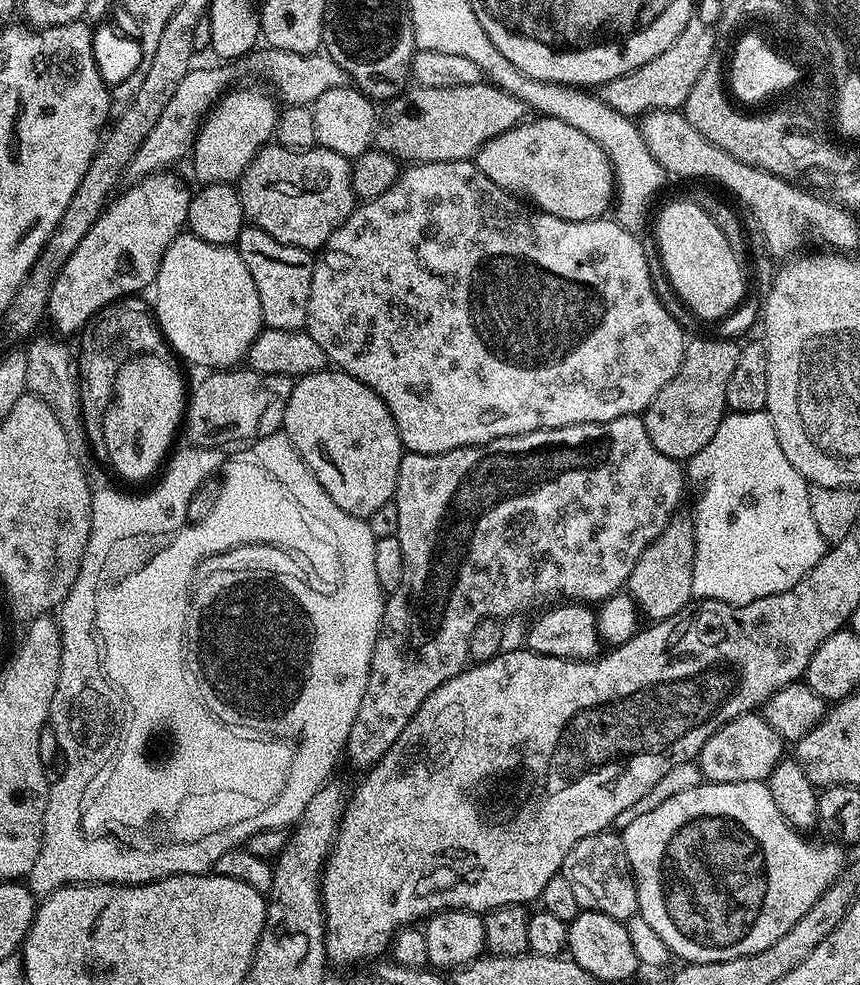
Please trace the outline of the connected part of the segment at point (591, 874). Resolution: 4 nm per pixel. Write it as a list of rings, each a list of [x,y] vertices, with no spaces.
[[[605,830],[582,838],[564,859],[562,870],[581,909],[601,912],[610,918],[625,922],[631,916],[637,915],[636,877],[632,875],[624,840],[619,833]]]

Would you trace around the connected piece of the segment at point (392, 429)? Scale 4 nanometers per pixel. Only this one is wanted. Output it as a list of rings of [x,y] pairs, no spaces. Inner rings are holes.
[[[339,370],[311,372],[293,383],[282,430],[318,478],[322,490],[346,514],[367,518],[395,497],[402,455],[396,421],[388,408],[362,382]]]

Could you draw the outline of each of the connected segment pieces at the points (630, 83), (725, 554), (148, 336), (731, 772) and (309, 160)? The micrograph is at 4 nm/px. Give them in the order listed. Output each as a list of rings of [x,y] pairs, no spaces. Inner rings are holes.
[[[694,14],[690,22],[686,22],[682,34],[678,34],[678,38],[674,38],[674,42],[666,46],[662,54],[638,66],[633,72],[614,78],[603,85],[598,92],[600,100],[618,110],[618,114],[629,118],[639,117],[645,112],[652,111],[653,108],[683,109],[694,82],[698,82],[698,74],[702,74],[702,70],[706,70],[706,66],[713,63],[714,50],[713,25],[709,21],[707,24],[700,14]]]
[[[729,411],[724,421],[718,426],[714,438],[708,443],[707,451],[724,452],[724,461],[713,470],[708,476],[708,485],[697,502],[696,516],[696,553],[694,554],[694,586],[692,587],[693,597],[702,600],[721,600],[727,604],[745,604],[754,602],[758,598],[766,598],[770,594],[778,594],[782,590],[790,590],[801,580],[815,564],[824,557],[826,542],[822,534],[818,532],[818,525],[814,522],[814,514],[810,514],[810,498],[808,497],[809,481],[794,466],[790,466],[790,458],[782,452],[782,446],[778,442],[778,434],[774,430],[772,420],[768,417],[767,411],[762,412],[733,412]]]
[[[140,298],[115,300],[113,304],[99,308],[84,325],[78,339],[78,380],[82,385],[80,402],[85,413],[97,412],[96,416],[100,418],[109,413],[116,382],[130,359],[140,355],[152,355],[153,358],[164,362],[170,358],[169,345],[162,339],[162,333],[154,323],[149,305],[147,308]]]
[[[749,710],[738,718],[726,722],[726,726],[722,726],[705,742],[698,757],[700,772],[704,775],[705,781],[714,784],[737,784],[738,782],[754,782],[755,780],[764,782],[774,770],[774,766],[778,766],[778,762],[785,759],[784,744],[786,745],[785,737],[776,731],[770,721],[764,719],[763,715]]]
[[[269,142],[238,181],[244,219],[251,227],[266,230],[270,238],[278,238],[278,242],[319,250],[358,203],[351,188],[352,170],[349,157],[329,148],[297,150]]]

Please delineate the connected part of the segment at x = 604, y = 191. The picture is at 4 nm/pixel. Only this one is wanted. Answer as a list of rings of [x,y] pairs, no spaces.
[[[537,115],[536,120],[521,119],[502,134],[480,145],[474,163],[498,186],[507,188],[513,196],[531,202],[541,212],[554,214],[563,220],[599,220],[613,207],[616,194],[616,174],[612,171],[612,159],[582,130],[576,130],[556,116]]]

